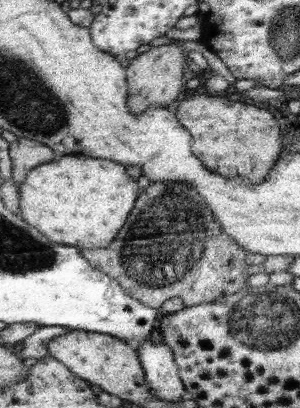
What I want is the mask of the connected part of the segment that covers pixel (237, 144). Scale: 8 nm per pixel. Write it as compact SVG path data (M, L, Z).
M224 94L217 97L194 95L175 105L175 116L192 134L192 151L211 172L225 180L239 176L251 184L259 184L269 176L284 149L279 122L267 109L237 103L233 99Z

